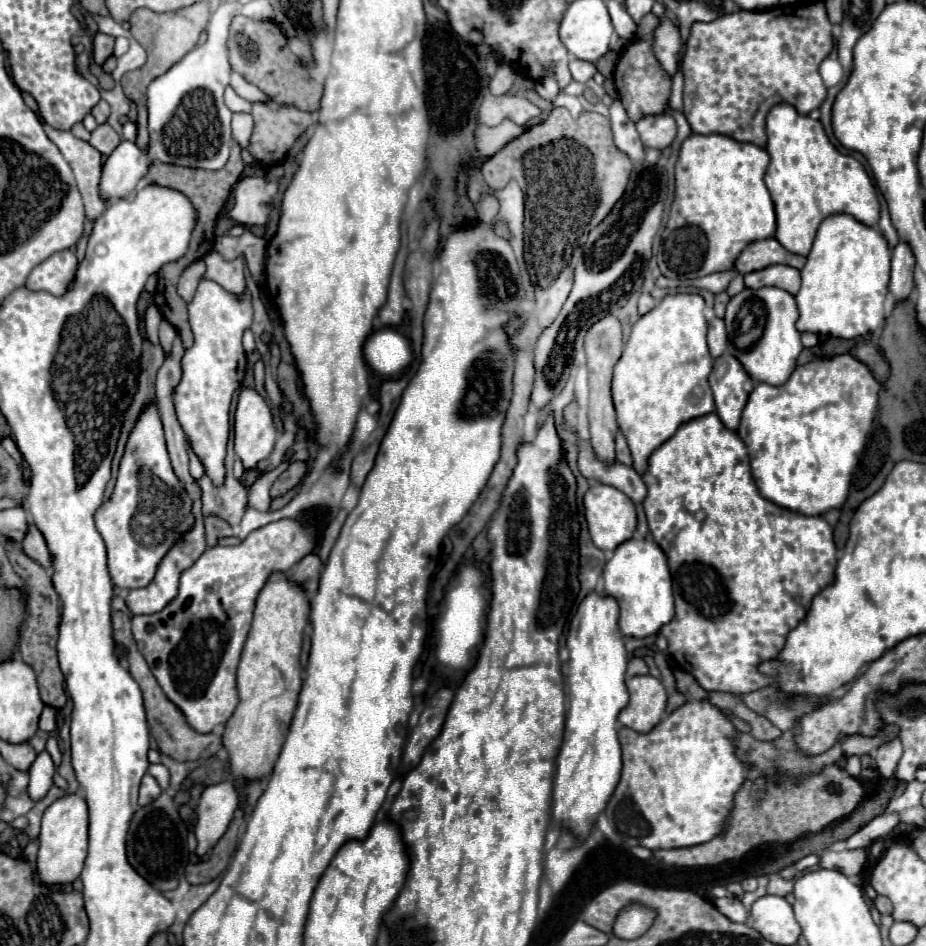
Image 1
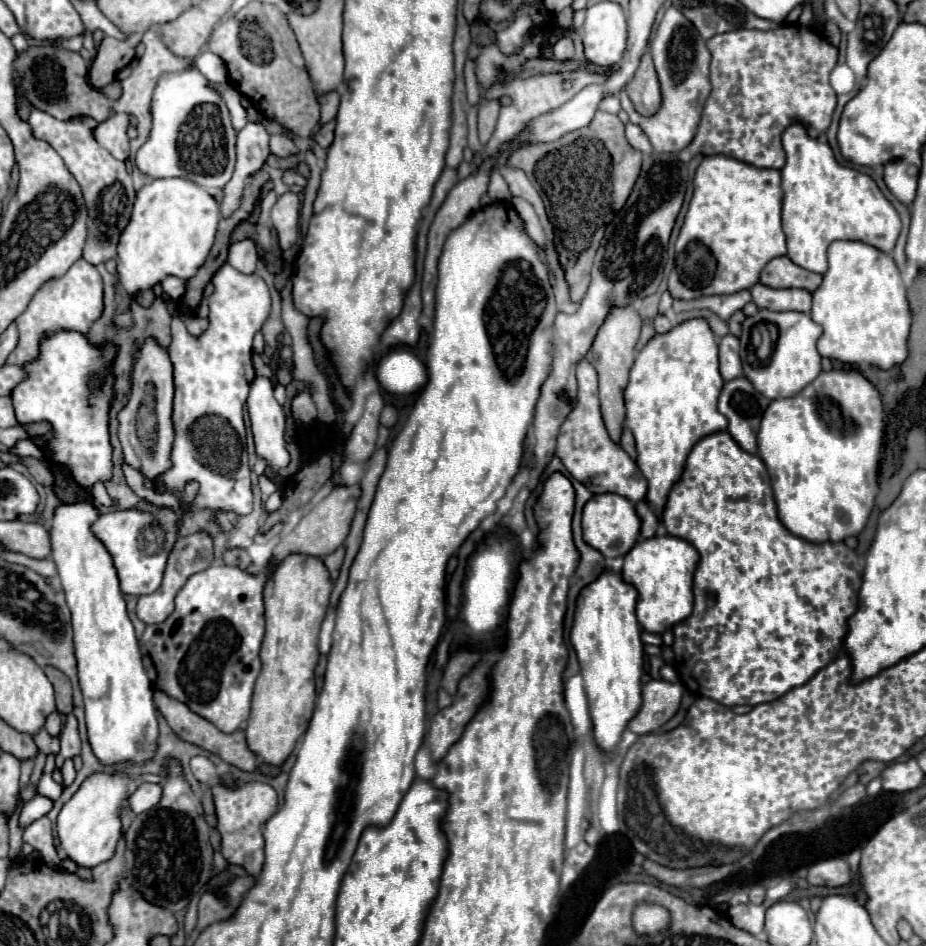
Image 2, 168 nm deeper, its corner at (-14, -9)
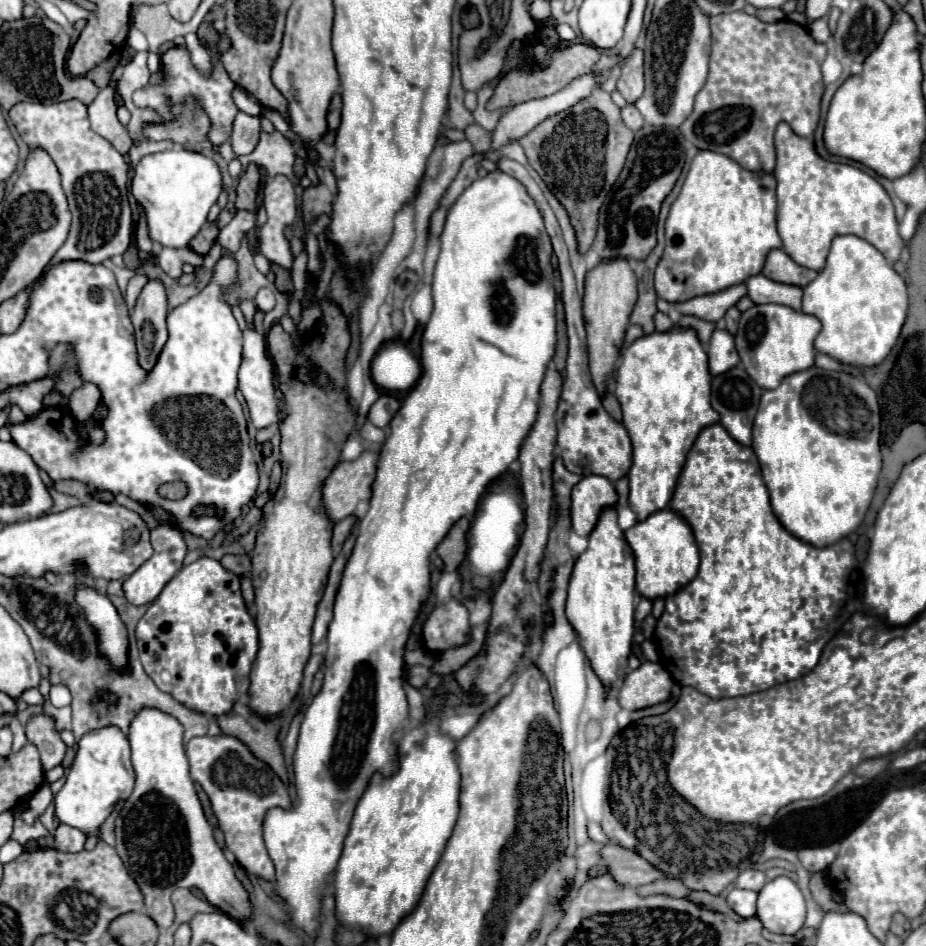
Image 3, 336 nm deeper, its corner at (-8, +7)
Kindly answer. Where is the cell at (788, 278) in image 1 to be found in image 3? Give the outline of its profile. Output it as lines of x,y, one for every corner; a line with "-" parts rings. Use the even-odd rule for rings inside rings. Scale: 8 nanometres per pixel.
762,274
746,280
748,296
754,304
788,304
788,308
800,310
802,288
774,282

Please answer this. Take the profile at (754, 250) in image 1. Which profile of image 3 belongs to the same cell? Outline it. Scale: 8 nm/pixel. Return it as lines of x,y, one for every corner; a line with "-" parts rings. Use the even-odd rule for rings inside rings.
772,250
768,254
762,274
780,284
796,284
800,288
808,286
818,276
818,272
796,264
784,250

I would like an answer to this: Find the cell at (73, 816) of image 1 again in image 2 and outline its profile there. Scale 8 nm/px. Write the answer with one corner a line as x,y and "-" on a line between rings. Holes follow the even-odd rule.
94,774
84,780
80,790
64,804
64,808
58,814
56,830
58,840
64,856
72,862
76,862
82,868
94,868
100,862
106,862
114,856
116,842
120,838
120,808
124,800
136,791
142,782
160,783
161,777
155,774
144,774
136,778
122,780
120,776
110,774

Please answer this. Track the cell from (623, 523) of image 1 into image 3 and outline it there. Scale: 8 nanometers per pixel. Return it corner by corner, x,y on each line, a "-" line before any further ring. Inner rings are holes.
584,476
572,488
570,524
578,536
588,536
596,526
598,514
606,506
614,506
618,494
612,482
604,476

